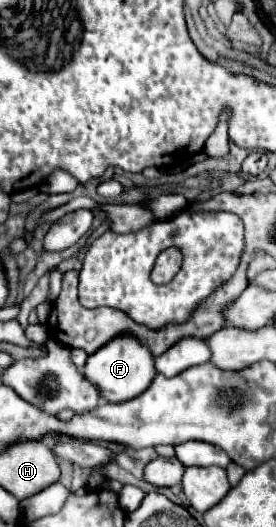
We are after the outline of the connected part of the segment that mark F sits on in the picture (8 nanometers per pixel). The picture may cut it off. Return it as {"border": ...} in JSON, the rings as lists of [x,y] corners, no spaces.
{"border":[[[117,335],[115,339],[105,343],[101,349],[97,349],[87,359],[83,373],[91,383],[95,383],[101,389],[101,395],[111,403],[129,401],[129,399],[141,395],[141,391],[145,391],[145,387],[157,375],[153,353],[149,351],[149,347],[145,343],[141,343],[133,335]]]}

